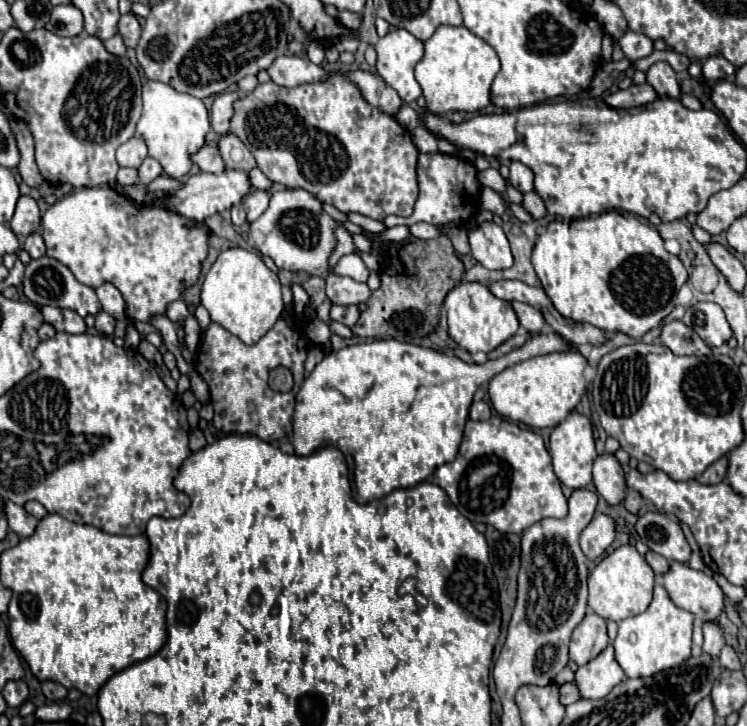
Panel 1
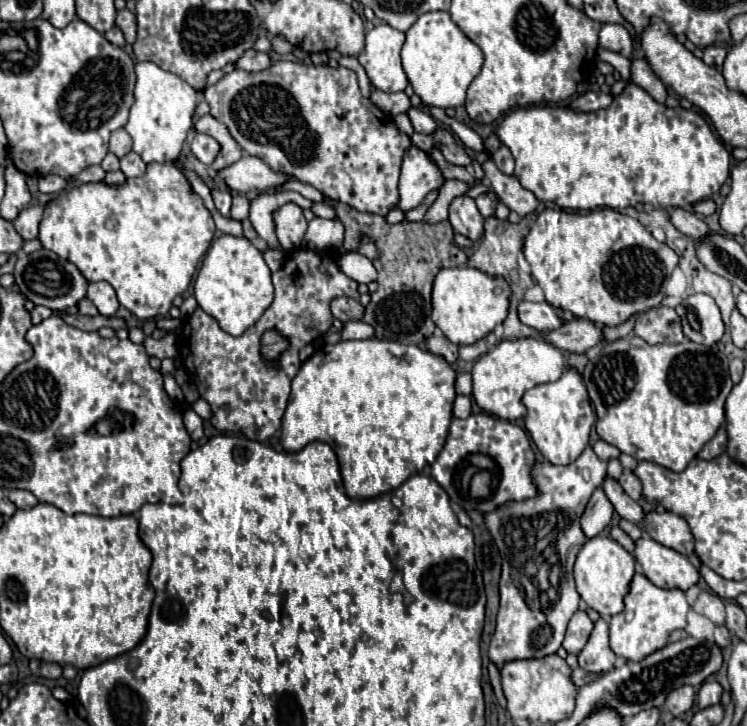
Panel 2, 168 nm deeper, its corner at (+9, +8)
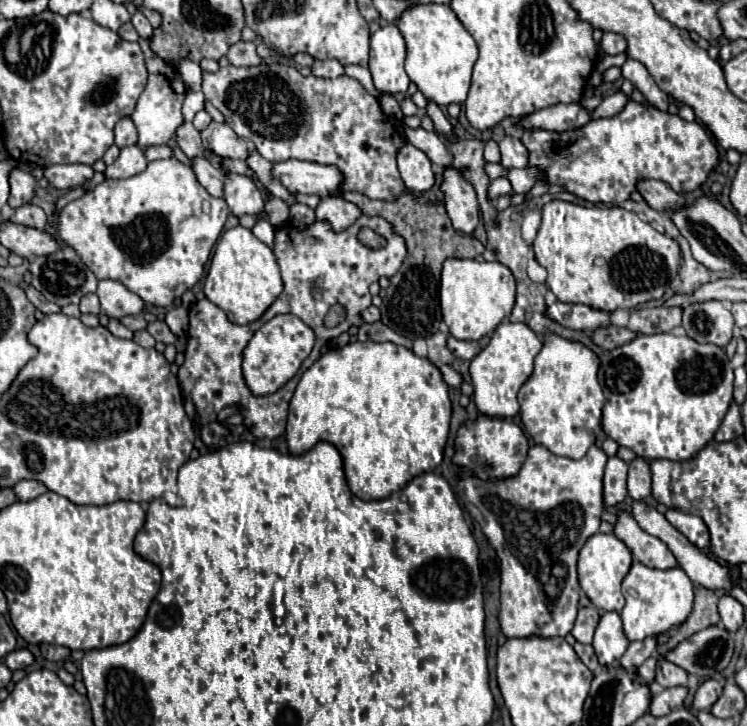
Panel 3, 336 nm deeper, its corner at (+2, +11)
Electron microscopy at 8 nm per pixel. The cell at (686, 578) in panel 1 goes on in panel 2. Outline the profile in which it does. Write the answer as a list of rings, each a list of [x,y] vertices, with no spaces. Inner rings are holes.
[[[650,537],[634,541],[634,559],[640,565],[640,571],[662,589],[678,587],[686,591],[690,585],[696,585],[700,577],[688,557],[678,555],[678,551],[670,551],[670,547],[662,547]]]

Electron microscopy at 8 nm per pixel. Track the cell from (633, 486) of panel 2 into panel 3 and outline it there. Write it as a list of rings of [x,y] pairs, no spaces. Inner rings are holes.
[[[635,458],[635,460],[629,464],[627,486],[629,486],[629,496],[631,496],[633,500],[643,500],[645,496],[651,494],[651,472],[649,472],[647,460]]]

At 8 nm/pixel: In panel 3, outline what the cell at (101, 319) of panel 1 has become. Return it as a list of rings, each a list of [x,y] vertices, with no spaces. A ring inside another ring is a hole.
[[[85,294],[81,298],[81,312],[83,314],[99,314],[101,312],[101,304],[97,294]]]

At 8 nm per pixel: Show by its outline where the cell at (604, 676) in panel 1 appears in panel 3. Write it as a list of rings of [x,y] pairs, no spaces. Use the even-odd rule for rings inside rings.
[[[603,612],[599,626],[595,630],[595,638],[593,638],[593,648],[599,658],[599,664],[609,666],[617,662],[627,650],[627,646],[629,646],[629,640],[625,640],[619,614]]]

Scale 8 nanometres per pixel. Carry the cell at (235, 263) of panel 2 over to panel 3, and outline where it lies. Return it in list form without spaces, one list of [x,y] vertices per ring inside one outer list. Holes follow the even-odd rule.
[[[235,226],[225,230],[217,240],[203,292],[227,314],[233,324],[243,326],[259,320],[283,292],[283,280],[273,250],[257,240],[249,228]]]

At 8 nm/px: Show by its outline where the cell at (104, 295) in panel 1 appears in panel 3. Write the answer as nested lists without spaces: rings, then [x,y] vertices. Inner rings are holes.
[[[99,280],[97,296],[101,300],[101,310],[113,318],[137,314],[143,310],[143,302],[139,300],[139,296],[129,292],[117,280]]]

